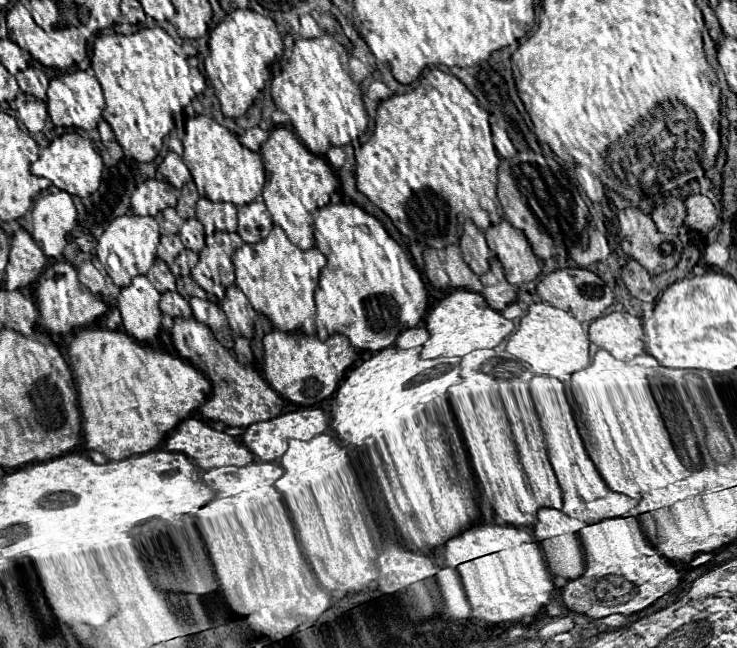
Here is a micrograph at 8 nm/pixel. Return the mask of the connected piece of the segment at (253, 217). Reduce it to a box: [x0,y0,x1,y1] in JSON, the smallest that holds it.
[237,201,273,243]

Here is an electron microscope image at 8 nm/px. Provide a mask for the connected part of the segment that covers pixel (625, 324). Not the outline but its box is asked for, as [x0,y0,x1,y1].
[589,313,643,361]

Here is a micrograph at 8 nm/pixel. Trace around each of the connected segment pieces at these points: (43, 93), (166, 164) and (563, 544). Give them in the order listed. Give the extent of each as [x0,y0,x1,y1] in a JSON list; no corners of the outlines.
[[15,67,49,101],[157,151,191,189],[541,533,585,579]]

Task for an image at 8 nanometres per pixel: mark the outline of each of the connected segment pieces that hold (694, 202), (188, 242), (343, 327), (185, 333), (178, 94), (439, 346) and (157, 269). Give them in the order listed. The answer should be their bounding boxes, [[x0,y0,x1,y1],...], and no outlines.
[[684,193,717,235],[179,219,205,253],[313,203,427,351],[171,317,283,427],[91,27,205,163],[421,289,513,359],[149,259,175,293]]

